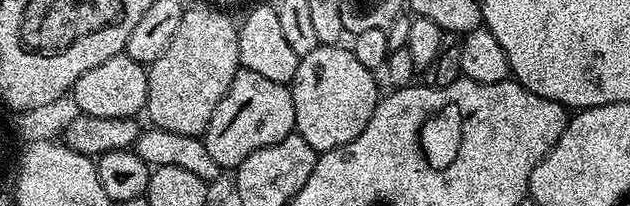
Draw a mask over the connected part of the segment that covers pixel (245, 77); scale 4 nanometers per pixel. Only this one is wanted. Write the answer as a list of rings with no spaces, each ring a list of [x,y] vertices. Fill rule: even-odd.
[[[240,70],[233,78],[225,98],[213,110],[213,118],[209,122],[205,135],[202,137],[203,145],[209,150],[213,162],[217,162],[220,170],[234,170],[238,168],[249,154],[261,150],[265,146],[273,146],[273,142],[281,142],[281,138],[292,135],[295,132],[295,107],[291,97],[291,89],[286,84],[269,82],[269,78],[262,74],[253,74],[246,70]]]

